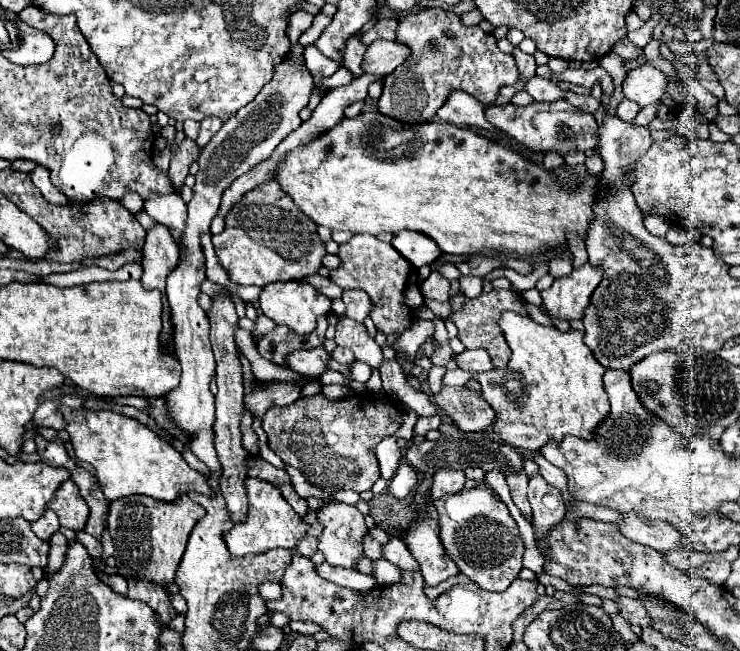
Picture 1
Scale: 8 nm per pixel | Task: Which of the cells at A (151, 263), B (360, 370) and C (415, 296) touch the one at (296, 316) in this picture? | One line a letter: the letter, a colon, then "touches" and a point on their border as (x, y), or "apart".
A: apart
B: apart
C: apart

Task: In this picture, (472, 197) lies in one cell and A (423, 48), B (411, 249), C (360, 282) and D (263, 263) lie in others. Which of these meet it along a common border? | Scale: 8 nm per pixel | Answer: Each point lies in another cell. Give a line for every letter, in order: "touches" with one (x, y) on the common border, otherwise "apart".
A: touches (401, 120)
B: touches (421, 234)
C: touches (364, 233)
D: touches (293, 202)

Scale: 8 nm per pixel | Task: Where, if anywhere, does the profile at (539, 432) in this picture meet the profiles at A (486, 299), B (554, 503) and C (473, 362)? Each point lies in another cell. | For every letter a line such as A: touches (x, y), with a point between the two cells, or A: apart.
A: touches (504, 336)
B: apart
C: touches (474, 370)

